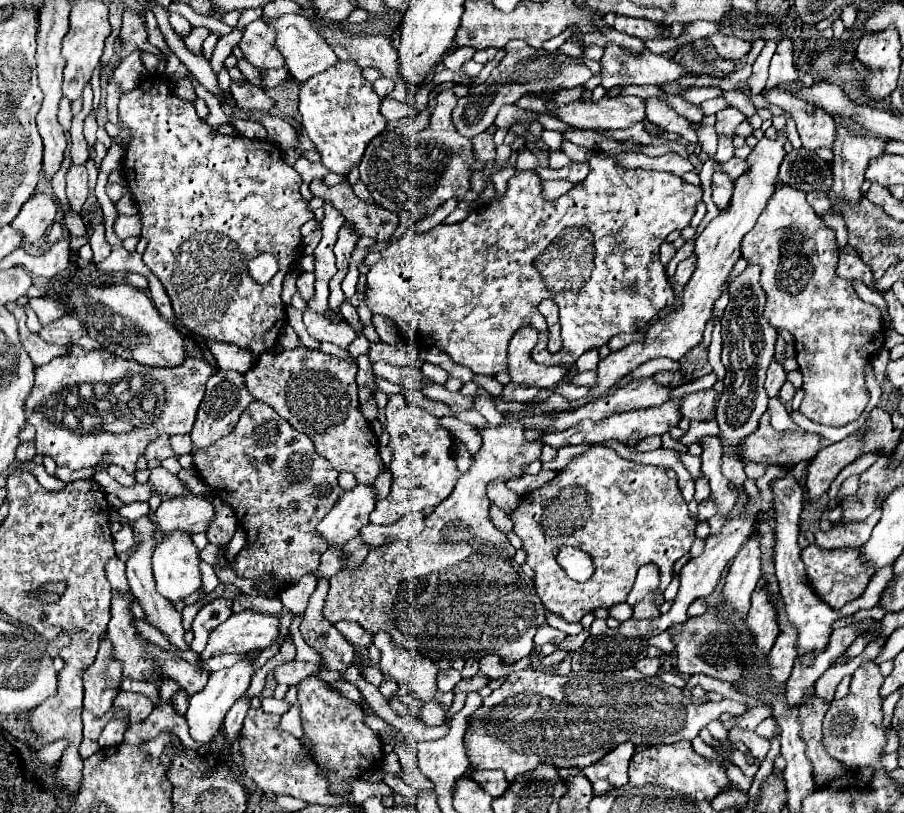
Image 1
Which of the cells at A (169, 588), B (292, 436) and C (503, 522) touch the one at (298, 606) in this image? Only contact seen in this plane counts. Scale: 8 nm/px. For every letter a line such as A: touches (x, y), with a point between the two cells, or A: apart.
A: apart
B: touches (302, 576)
C: apart

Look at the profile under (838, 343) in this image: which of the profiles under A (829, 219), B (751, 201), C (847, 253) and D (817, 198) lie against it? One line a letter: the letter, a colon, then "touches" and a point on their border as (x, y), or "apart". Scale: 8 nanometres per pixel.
A: touches (832, 230)
B: touches (755, 222)
C: touches (836, 268)
D: touches (810, 205)

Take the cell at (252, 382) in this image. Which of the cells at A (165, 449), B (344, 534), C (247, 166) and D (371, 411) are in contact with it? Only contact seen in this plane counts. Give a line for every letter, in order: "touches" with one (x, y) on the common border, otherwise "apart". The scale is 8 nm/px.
A: apart
B: touches (365, 484)
C: touches (263, 352)
D: touches (363, 415)

